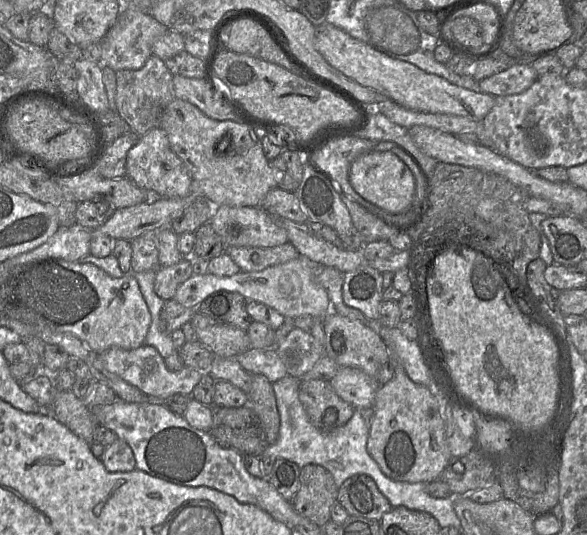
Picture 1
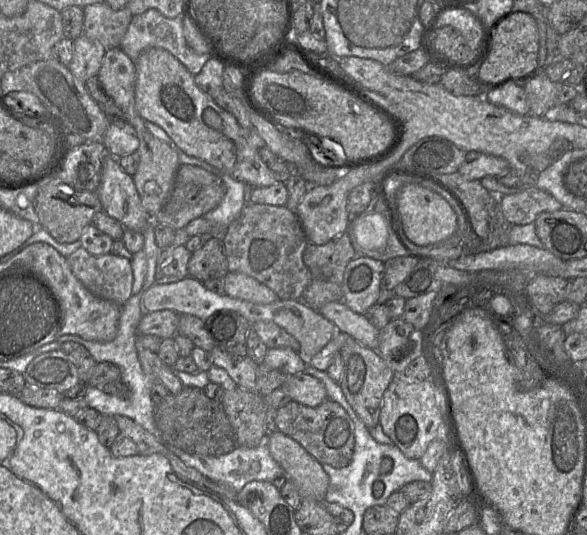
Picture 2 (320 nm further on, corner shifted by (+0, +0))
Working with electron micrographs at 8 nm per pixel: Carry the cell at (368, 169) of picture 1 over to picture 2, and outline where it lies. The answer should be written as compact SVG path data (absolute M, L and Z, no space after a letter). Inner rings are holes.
M407 184L397 193L397 214L399 215L404 236L419 246L433 245L450 238L457 231L457 208L435 191L418 184Z

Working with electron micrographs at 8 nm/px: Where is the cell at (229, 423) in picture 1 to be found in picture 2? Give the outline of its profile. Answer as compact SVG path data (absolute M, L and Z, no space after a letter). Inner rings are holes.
M184 386L177 394L169 393L155 404L153 417L159 441L166 447L175 447L189 455L218 457L239 446L236 432L221 402L208 398L201 388Z

